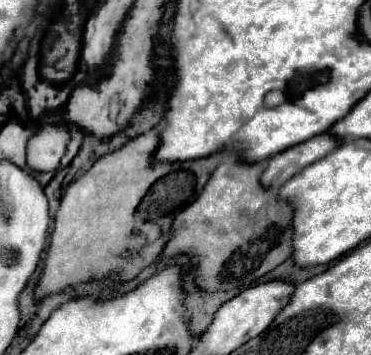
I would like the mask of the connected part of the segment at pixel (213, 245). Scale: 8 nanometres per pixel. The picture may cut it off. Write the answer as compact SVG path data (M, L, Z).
M223 159L213 171L209 183L199 193L199 197L185 207L171 225L171 237L163 247L161 259L171 259L175 255L187 255L195 269L195 285L201 291L229 291L241 289L255 283L265 273L273 271L291 255L291 205L275 199L275 195L261 187L259 175L263 167L245 165L239 159Z

